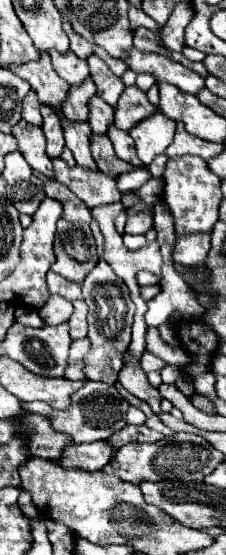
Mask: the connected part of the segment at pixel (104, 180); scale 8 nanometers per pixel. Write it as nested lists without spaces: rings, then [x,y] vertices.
[[[53,159],[53,169],[53,179],[67,185],[81,201],[85,201],[89,209],[121,201],[121,191],[117,189],[115,181],[101,171],[87,171],[79,165],[69,167],[61,159]]]

